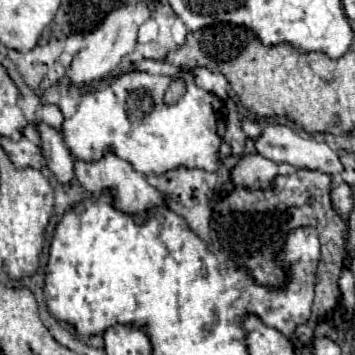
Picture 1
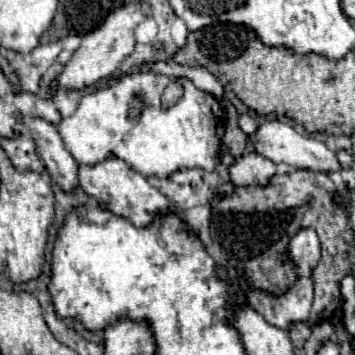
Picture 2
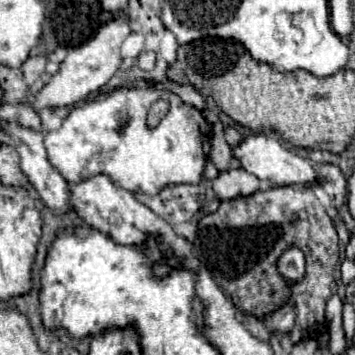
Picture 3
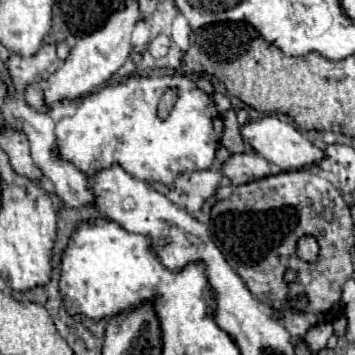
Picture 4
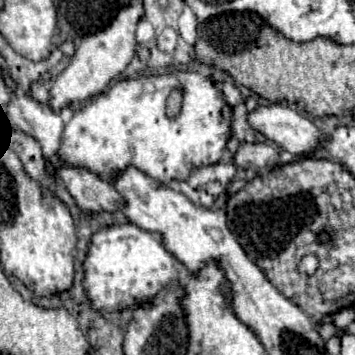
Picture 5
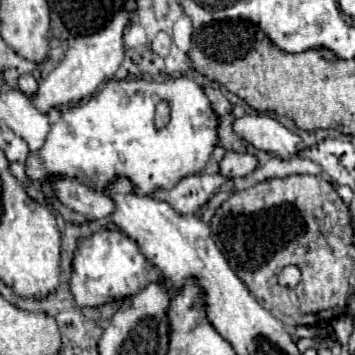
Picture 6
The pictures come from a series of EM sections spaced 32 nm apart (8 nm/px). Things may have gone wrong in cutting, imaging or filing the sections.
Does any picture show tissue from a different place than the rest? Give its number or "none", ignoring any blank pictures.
none

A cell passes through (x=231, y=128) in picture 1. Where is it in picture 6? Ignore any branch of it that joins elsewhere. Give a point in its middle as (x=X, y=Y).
(x=226, y=137)

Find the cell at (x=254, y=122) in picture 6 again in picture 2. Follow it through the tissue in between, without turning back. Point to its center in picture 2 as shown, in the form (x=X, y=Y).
(x=278, y=142)

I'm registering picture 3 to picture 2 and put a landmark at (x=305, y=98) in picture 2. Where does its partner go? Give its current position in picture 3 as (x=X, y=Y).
(x=293, y=114)

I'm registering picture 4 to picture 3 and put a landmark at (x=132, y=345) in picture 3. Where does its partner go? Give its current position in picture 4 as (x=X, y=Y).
(x=148, y=331)

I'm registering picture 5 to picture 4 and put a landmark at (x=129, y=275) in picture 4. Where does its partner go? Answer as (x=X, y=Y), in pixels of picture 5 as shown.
(x=148, y=271)

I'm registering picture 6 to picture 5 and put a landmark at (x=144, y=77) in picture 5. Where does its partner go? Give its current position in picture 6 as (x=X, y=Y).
(x=135, y=81)

